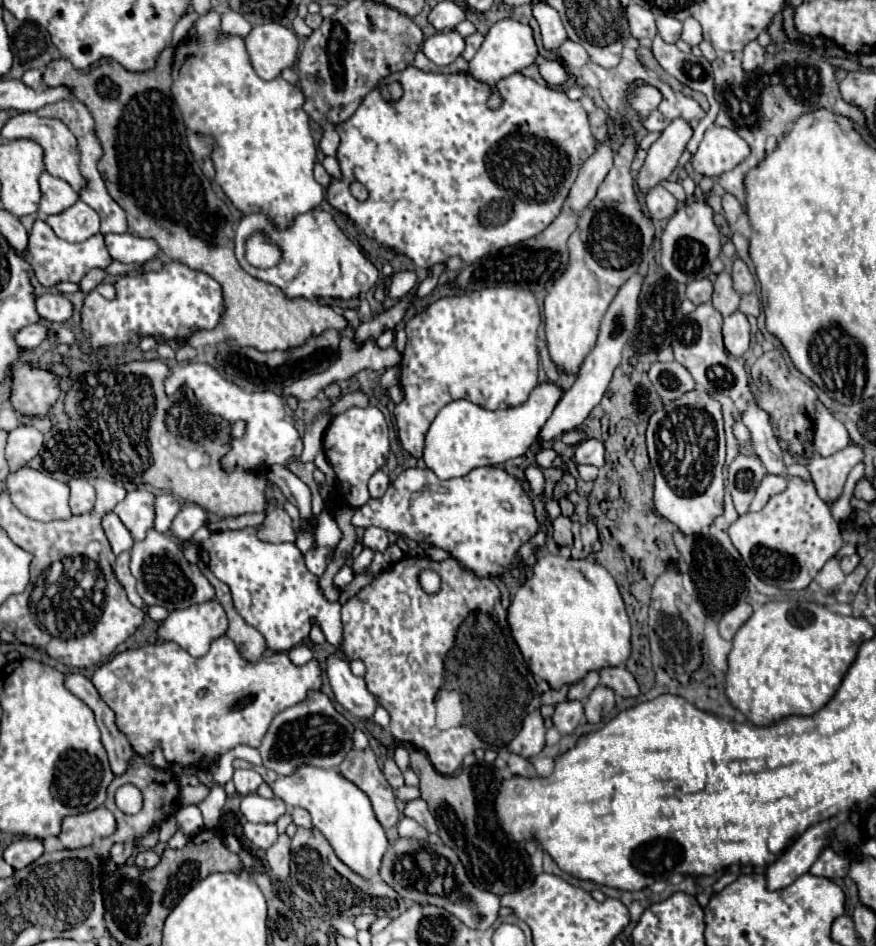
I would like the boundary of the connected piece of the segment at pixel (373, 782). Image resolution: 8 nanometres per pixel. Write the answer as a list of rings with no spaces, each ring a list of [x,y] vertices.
[[[352,750],[344,762],[340,764],[340,772],[344,778],[352,780],[372,802],[374,814],[378,822],[388,830],[398,824],[398,808],[394,802],[394,790],[386,782],[382,770],[376,764],[374,752],[368,750]]]

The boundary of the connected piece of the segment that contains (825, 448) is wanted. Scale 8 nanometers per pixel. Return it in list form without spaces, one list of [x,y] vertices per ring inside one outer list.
[[[818,402],[816,404],[816,432],[814,448],[820,456],[832,456],[850,444],[844,426]]]

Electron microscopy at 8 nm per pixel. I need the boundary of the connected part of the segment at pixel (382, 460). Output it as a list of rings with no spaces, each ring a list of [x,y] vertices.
[[[350,408],[344,414],[334,416],[324,432],[322,448],[336,472],[336,478],[340,480],[336,486],[336,494],[340,496],[336,498],[336,504],[344,504],[350,508],[364,506],[370,500],[366,484],[370,476],[386,464],[386,456],[390,452],[388,424],[384,414],[378,408]]]

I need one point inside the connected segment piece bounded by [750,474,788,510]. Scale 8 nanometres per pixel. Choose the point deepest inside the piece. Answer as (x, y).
(771, 485)

